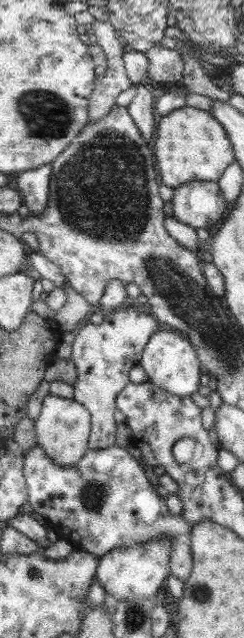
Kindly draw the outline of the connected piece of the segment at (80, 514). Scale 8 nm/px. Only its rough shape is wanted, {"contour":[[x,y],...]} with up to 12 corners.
{"contour":[[125,447],[25,456],[29,505],[75,550],[191,534]]}

